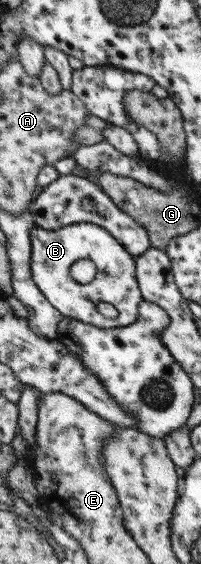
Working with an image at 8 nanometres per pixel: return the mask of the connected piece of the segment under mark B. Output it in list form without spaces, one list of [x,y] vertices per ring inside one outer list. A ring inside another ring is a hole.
[[[82,222],[70,224],[69,226],[59,228],[57,231],[45,231],[39,226],[33,226],[31,230],[32,255],[30,270],[32,280],[41,289],[47,301],[56,310],[59,310],[61,315],[95,325],[99,328],[124,327],[128,324],[133,324],[137,320],[138,307],[143,298],[136,278],[136,257],[127,252],[116,238],[107,232],[107,229],[93,223]],[[83,258],[93,260],[97,266],[97,275],[89,284],[74,282],[73,278],[69,275],[71,266],[77,260],[82,260]],[[100,302],[112,304],[119,311],[119,316],[116,318],[106,318],[99,314],[97,305]]]

